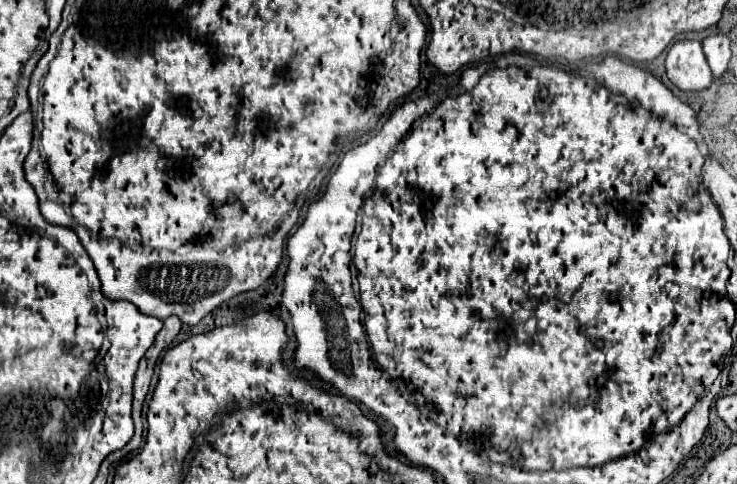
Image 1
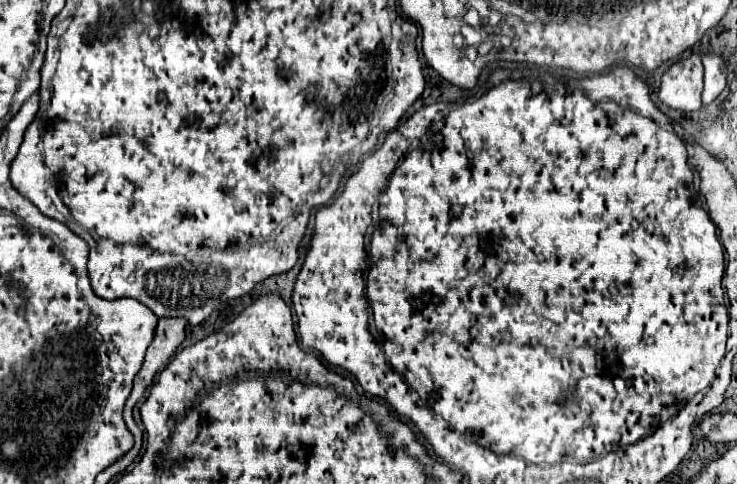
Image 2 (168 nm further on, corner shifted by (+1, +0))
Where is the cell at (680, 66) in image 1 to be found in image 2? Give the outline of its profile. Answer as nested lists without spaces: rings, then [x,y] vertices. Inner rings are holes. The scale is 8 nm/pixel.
[[[692,52],[690,56],[674,62],[664,72],[658,98],[680,112],[698,110],[702,106],[702,78],[704,68],[700,54]]]

